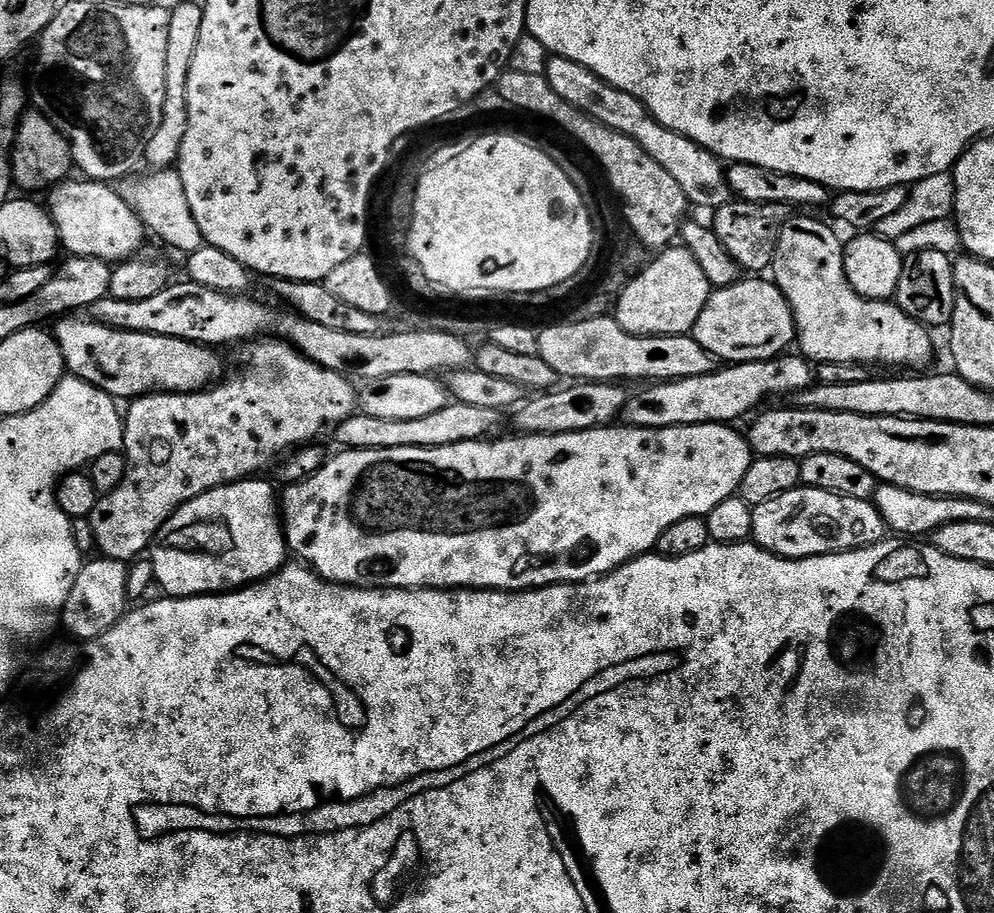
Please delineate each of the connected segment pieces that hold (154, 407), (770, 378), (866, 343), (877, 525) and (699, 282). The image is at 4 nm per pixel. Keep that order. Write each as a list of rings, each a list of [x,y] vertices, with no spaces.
[[[261,338],[245,343],[237,352],[240,352],[236,356],[236,360],[240,365],[237,366],[236,373],[233,376],[225,375],[219,382],[198,392],[149,392],[147,396],[138,396],[127,405],[126,411],[123,413],[124,446],[122,449],[124,458],[128,461],[126,478],[122,482],[122,486],[118,486],[112,492],[103,493],[97,499],[90,517],[96,546],[101,557],[125,562],[132,562],[137,558],[143,557],[151,549],[158,530],[162,530],[164,523],[186,502],[190,502],[210,490],[220,488],[224,484],[234,484],[238,480],[247,480],[255,477],[257,474],[264,474],[264,471],[276,459],[279,461],[285,454],[319,441],[316,439],[327,428],[328,431],[335,429],[336,425],[350,418],[357,411],[358,388],[349,377],[343,376],[341,372],[326,370],[322,366],[318,366],[313,360],[306,359],[297,348],[293,348],[292,345],[287,344],[284,340]]]
[[[782,354],[775,359],[733,364],[717,367],[715,372],[698,378],[682,378],[681,380],[666,380],[653,383],[645,392],[633,395],[626,402],[622,420],[630,428],[681,428],[682,426],[698,426],[699,424],[727,424],[744,416],[747,412],[755,413],[763,400],[771,396],[791,397],[794,392],[811,388],[814,383],[814,368],[803,355]]]
[[[800,214],[789,219],[782,226],[776,239],[776,249],[772,259],[770,276],[780,288],[793,312],[796,324],[796,337],[799,351],[809,361],[829,364],[846,362],[847,364],[885,364],[888,370],[924,370],[932,360],[932,340],[929,329],[914,318],[910,318],[895,303],[886,300],[867,300],[862,298],[850,286],[844,269],[844,244],[836,237],[831,223],[823,224],[820,220],[811,220],[811,215]]]
[[[798,487],[752,509],[751,539],[787,560],[868,548],[885,539],[884,519],[872,500],[846,498],[817,488]]]
[[[669,246],[659,253],[657,258],[649,259],[646,267],[622,290],[620,300],[614,309],[614,319],[620,323],[622,330],[635,336],[687,336],[693,331],[714,291],[711,282],[702,274],[702,266],[694,262],[694,254],[683,246]]]

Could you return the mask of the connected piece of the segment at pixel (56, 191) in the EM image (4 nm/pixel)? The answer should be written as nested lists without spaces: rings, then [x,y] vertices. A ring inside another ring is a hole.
[[[87,178],[69,179],[51,189],[47,211],[65,253],[74,256],[93,256],[96,260],[123,262],[133,259],[144,244],[144,223],[130,210],[111,183]]]

